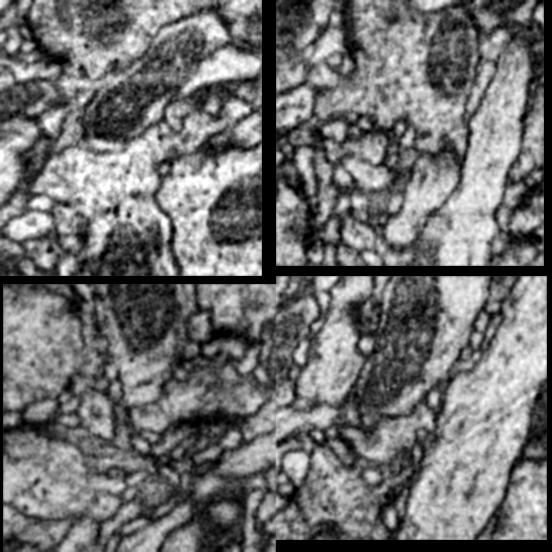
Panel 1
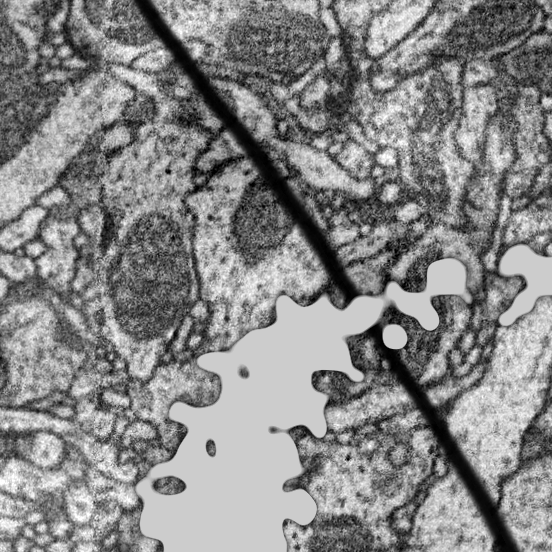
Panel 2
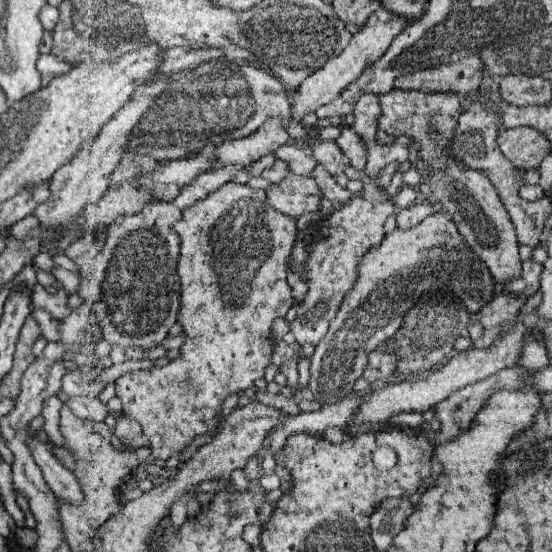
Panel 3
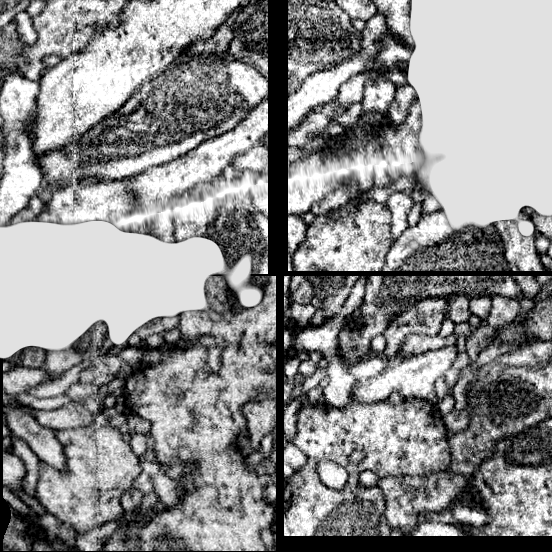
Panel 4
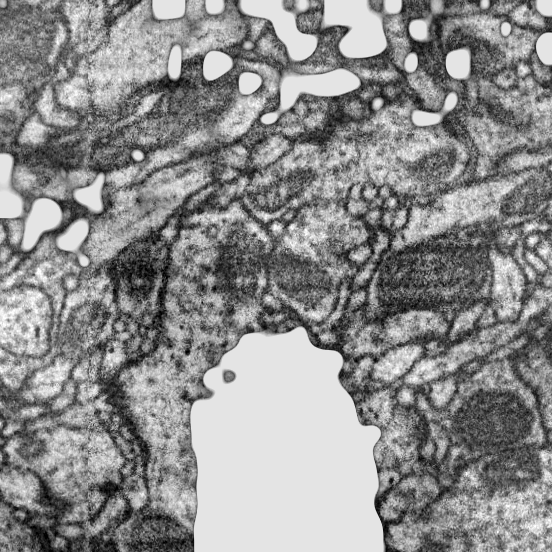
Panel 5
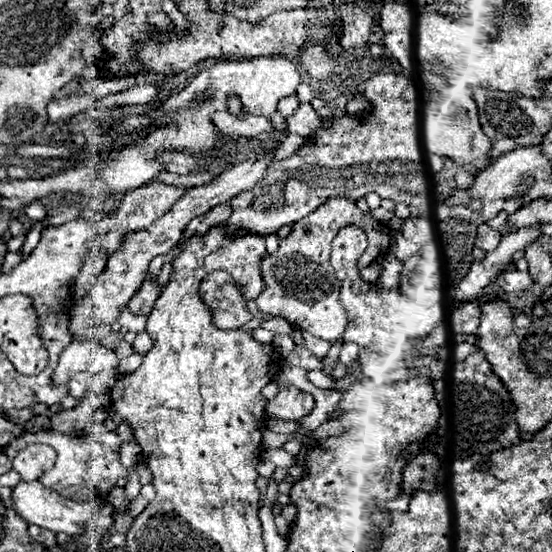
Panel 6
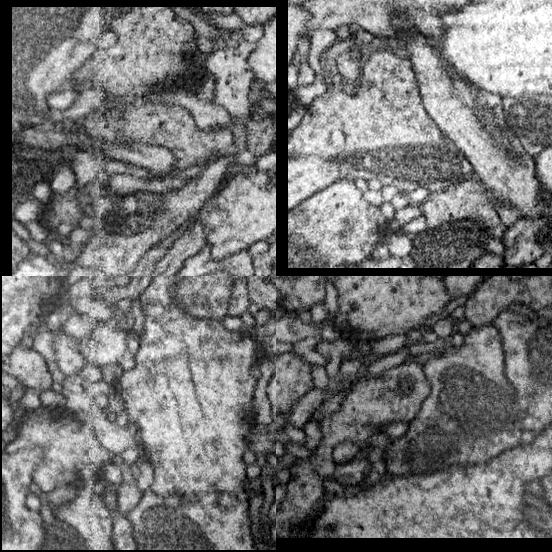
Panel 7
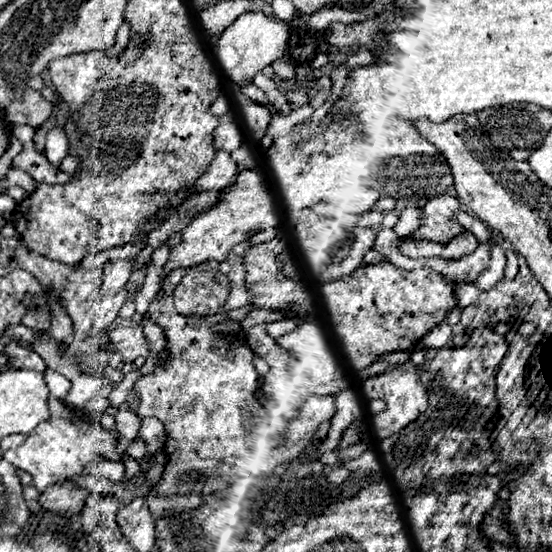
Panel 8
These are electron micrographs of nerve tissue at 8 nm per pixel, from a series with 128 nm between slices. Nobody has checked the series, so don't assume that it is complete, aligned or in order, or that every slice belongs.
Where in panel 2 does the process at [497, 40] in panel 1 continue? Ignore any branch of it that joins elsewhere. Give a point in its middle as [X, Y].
[475, 72]

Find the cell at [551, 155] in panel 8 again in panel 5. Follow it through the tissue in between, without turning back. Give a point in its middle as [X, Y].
[440, 260]

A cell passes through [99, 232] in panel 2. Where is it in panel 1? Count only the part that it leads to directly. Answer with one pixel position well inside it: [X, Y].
[44, 204]

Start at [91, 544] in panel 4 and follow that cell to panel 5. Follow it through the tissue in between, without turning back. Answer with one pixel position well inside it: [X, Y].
[116, 507]

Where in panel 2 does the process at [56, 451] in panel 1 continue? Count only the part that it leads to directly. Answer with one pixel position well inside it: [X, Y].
[14, 476]

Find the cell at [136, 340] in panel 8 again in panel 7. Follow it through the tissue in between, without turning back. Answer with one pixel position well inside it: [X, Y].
[109, 344]

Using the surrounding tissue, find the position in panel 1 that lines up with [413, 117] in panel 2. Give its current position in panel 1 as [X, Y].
[417, 99]

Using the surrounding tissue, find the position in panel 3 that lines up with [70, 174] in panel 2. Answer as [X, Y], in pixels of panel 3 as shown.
[60, 181]

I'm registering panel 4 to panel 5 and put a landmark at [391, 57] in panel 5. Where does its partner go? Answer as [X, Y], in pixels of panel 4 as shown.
[397, 53]

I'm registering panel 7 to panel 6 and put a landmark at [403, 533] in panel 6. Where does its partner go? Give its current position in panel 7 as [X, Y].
[385, 527]

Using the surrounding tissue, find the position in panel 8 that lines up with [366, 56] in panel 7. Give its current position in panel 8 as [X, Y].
[337, 79]

